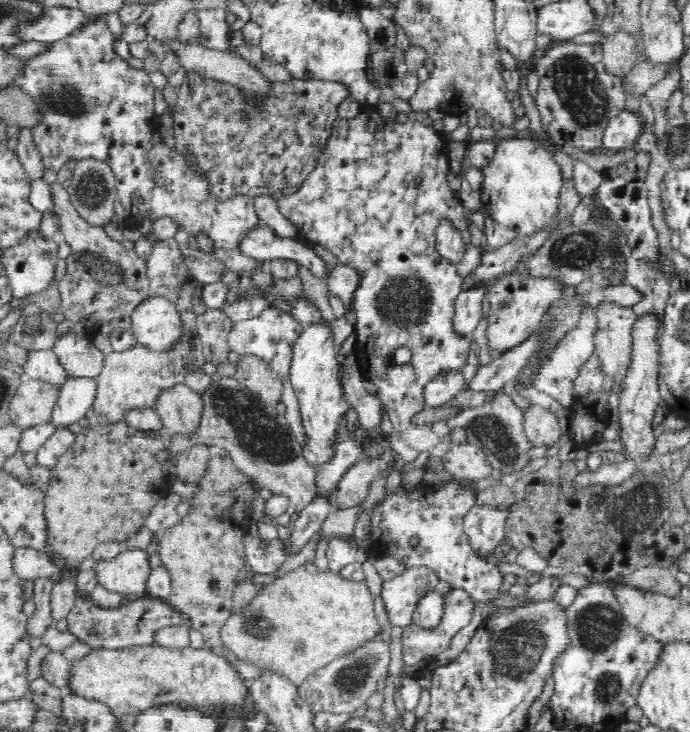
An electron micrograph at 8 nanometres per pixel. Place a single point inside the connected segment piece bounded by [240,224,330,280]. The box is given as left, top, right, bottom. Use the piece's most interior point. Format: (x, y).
(263, 244)

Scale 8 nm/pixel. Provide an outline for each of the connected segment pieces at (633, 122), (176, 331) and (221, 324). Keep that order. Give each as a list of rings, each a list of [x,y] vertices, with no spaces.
[[[627,110],[620,112],[604,129],[602,148],[614,153],[630,148],[642,133],[642,126],[643,122],[640,122],[631,112]]]
[[[153,295],[132,314],[132,333],[152,352],[174,352],[184,338],[184,321],[175,303]]]
[[[207,309],[204,314],[196,317],[196,324],[196,335],[205,359],[215,365],[226,363],[230,352],[228,338],[233,321],[219,309]]]

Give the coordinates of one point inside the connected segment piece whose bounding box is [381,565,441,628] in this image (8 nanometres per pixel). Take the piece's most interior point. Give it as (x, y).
(401, 595)

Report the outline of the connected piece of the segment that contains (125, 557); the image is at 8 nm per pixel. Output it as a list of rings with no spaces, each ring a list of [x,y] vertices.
[[[125,551],[117,558],[91,563],[97,586],[129,598],[146,596],[145,584],[150,574],[146,552]]]

